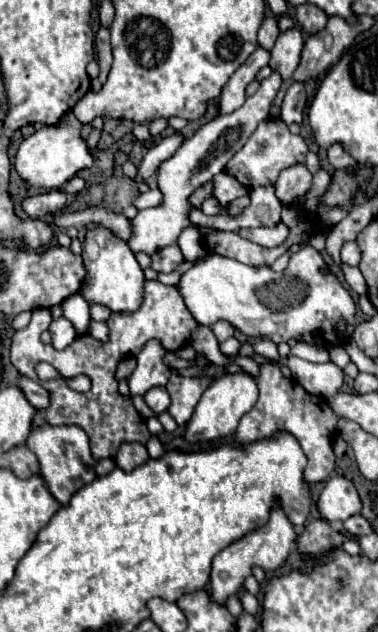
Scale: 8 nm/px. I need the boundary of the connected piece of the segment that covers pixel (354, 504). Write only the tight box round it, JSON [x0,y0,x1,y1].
[317,476,361,522]

